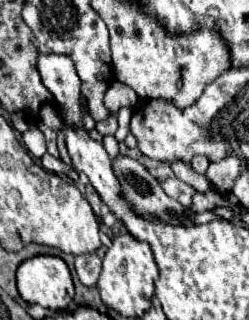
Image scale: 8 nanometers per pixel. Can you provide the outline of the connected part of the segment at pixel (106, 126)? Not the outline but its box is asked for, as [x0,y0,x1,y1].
[96,114,118,136]

